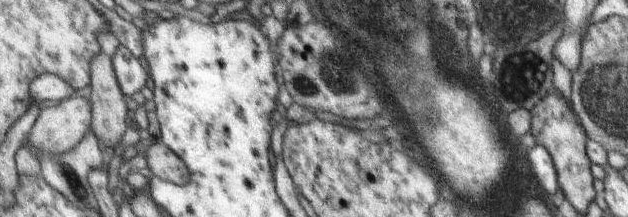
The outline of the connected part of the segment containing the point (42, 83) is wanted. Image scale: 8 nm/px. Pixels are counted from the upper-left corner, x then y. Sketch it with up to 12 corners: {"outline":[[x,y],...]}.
{"outline":[[45,73],[31,83],[31,96],[63,102],[80,92],[63,77]]}

